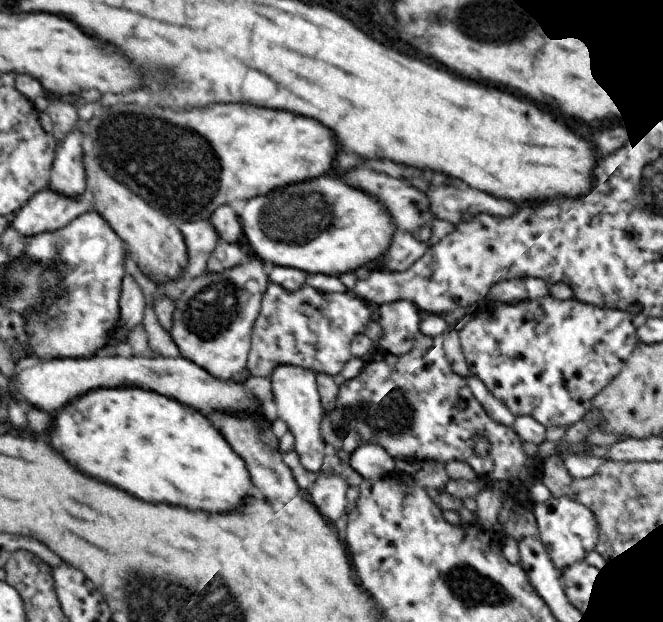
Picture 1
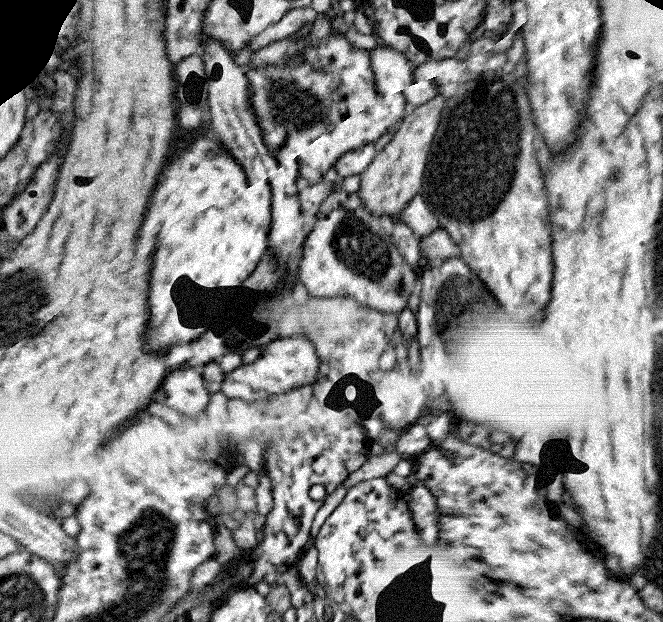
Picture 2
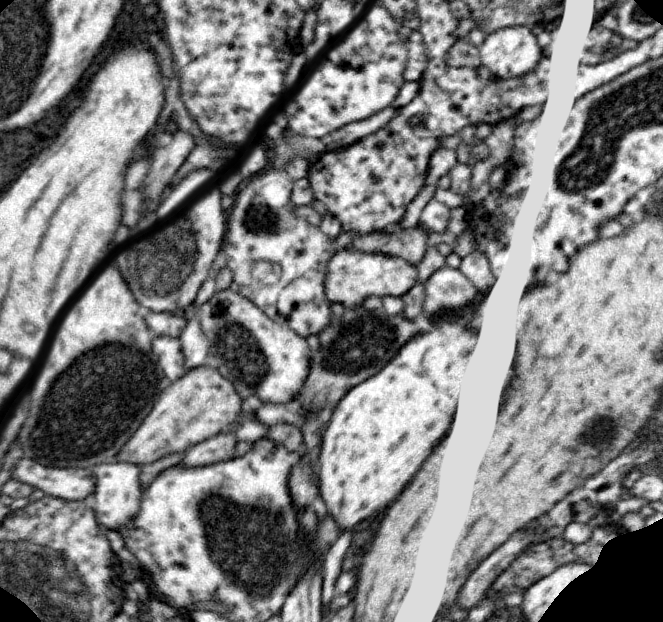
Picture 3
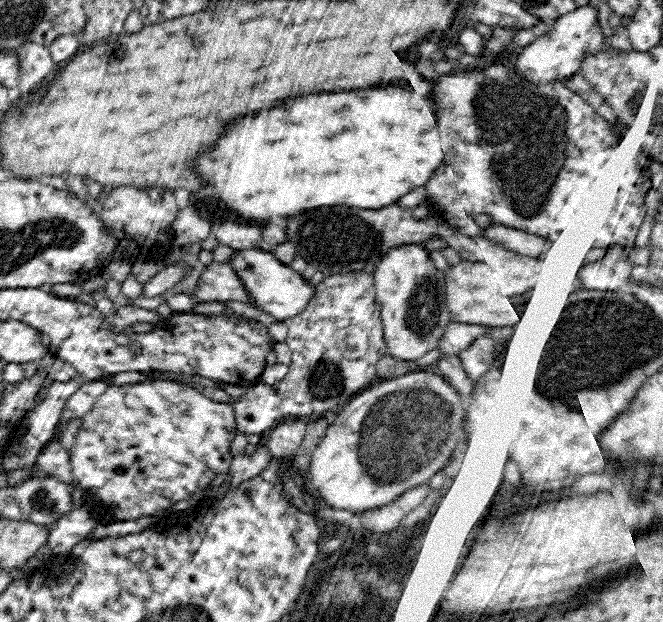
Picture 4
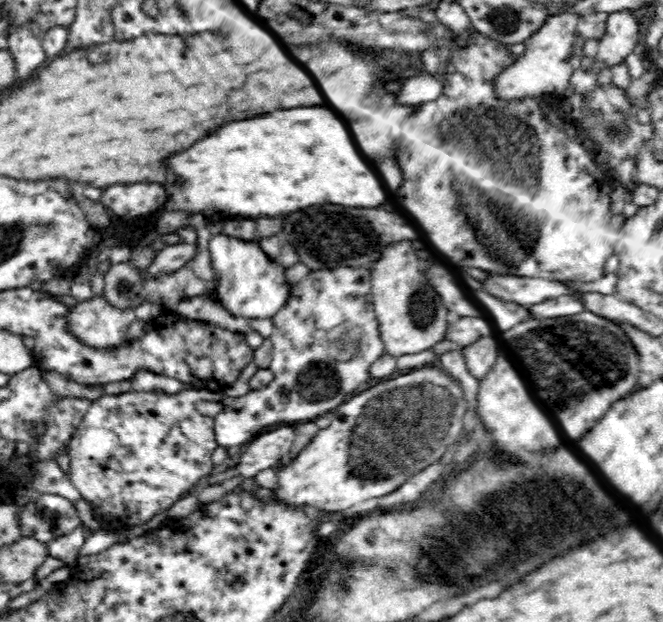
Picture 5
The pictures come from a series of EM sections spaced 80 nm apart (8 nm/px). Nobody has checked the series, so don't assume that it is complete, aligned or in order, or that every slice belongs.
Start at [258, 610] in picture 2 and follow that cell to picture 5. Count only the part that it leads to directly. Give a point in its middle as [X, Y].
[2, 351]

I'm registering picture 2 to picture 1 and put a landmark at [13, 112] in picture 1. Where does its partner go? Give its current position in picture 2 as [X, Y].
[472, 10]

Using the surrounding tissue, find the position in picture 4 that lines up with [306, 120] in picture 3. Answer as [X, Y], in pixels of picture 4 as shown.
[225, 423]

